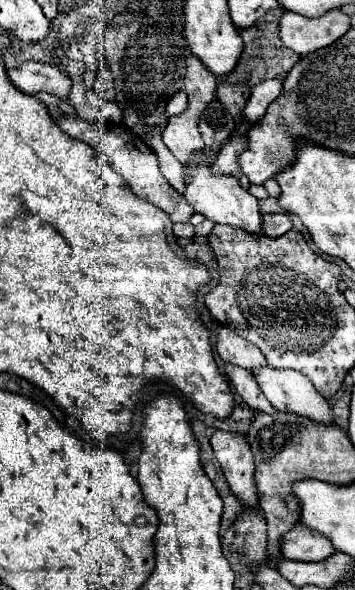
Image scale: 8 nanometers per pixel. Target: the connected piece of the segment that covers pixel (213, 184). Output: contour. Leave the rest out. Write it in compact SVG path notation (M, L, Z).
M199 165L199 167L191 167L191 181L187 183L185 189L185 199L189 201L189 205L197 211L203 213L207 219L215 221L215 223L227 223L239 229L245 229L251 235L265 235L263 233L263 223L261 223L261 209L259 209L259 201L245 191L237 177L231 175L213 175L209 165Z

